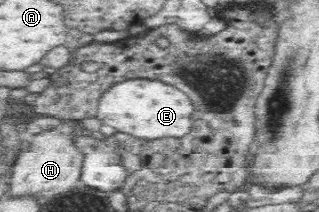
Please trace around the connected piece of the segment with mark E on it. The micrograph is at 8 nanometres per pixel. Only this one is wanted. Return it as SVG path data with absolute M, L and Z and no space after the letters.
M128 79L113 84L108 90L102 89L96 118L117 132L141 139L185 138L192 133L195 113L192 98L177 87L151 79Z

